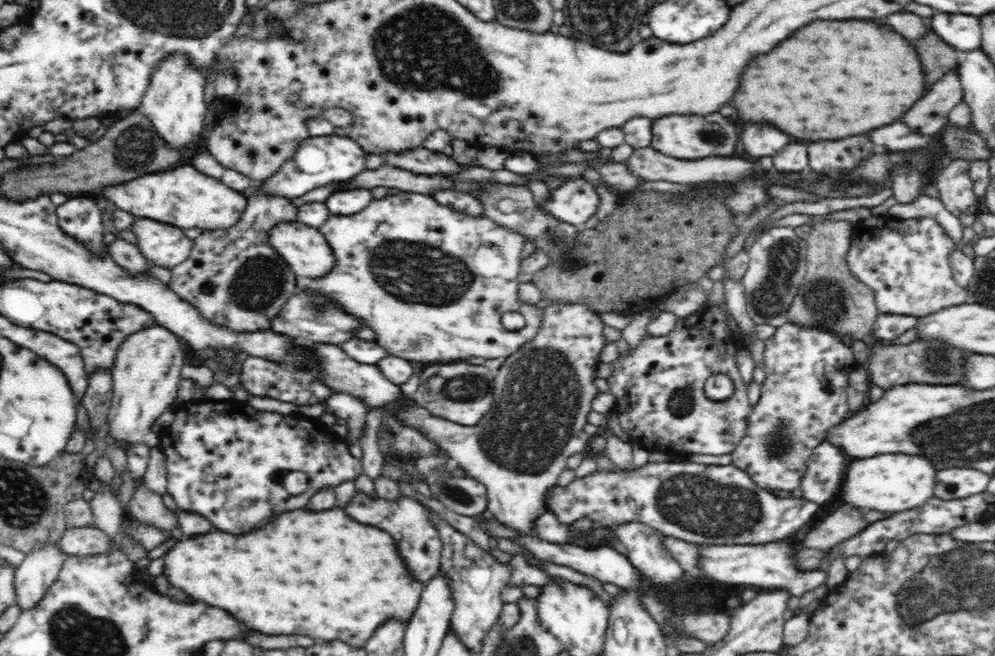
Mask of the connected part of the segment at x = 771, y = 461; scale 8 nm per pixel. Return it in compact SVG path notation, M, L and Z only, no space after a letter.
M786 322L786 324L778 326L772 338L768 338L764 341L765 348L763 354L763 366L766 378L761 384L761 396L759 401L754 408L751 408L750 416L748 416L746 434L744 435L744 438L740 440L740 444L736 447L736 450L731 452L731 464L738 467L740 470L746 471L750 477L752 477L752 481L754 481L756 485L766 489L767 491L787 490L788 492L791 492L795 488L798 488L807 469L806 462L808 462L810 456L812 456L816 446L818 446L822 440L825 440L828 430L850 417L850 409L847 401L849 376L854 369L858 368L858 366L861 366L862 364L858 363L854 358L854 351L852 351L851 346L846 346L841 338L842 335L822 330L817 326L798 326L793 322Z

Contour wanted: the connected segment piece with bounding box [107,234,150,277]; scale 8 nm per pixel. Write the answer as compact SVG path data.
M119 234L116 240L107 246L108 253L113 261L120 267L129 272L129 276L150 272L150 264L147 258L140 252L129 235Z

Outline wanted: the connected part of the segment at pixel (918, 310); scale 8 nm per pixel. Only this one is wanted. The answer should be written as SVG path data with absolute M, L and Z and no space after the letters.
M910 218L909 220L889 219L880 227L870 231L856 230L851 237L846 263L856 278L874 291L874 300L881 313L909 314L924 317L946 307L966 302L967 289L962 288L953 277L949 254L956 243L935 220L931 218Z

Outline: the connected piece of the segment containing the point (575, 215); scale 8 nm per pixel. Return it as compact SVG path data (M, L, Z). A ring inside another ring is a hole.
M578 177L566 181L557 189L548 189L551 198L539 208L552 217L580 227L589 218L597 215L601 198L590 181Z

